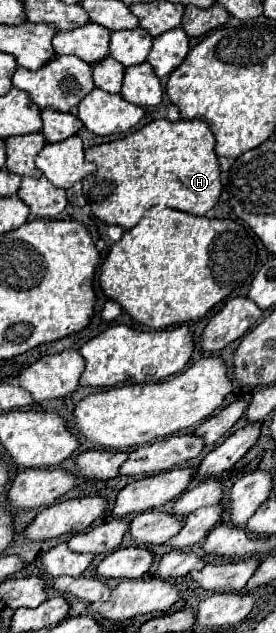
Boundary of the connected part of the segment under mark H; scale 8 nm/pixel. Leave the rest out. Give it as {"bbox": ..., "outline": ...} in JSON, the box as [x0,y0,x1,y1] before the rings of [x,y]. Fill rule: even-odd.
{"bbox":[83,119,223,229],"outline":[[[157,119],[123,139],[85,151],[85,159],[97,165],[95,175],[85,177],[83,183],[93,215],[123,229],[135,227],[141,215],[155,205],[205,215],[219,203],[223,189],[215,137],[201,119]]]}

